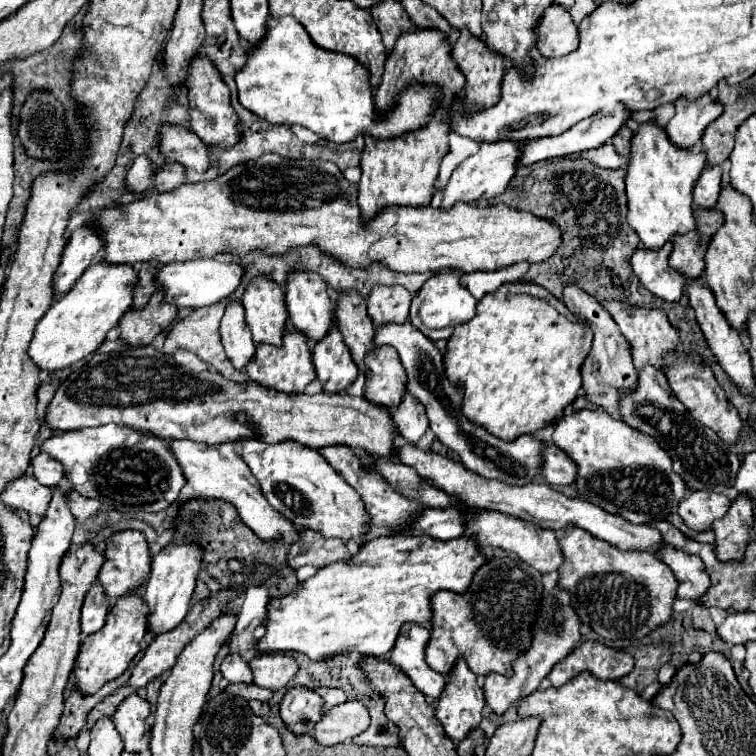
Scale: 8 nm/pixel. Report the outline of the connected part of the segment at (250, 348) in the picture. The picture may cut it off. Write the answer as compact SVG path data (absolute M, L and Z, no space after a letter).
M231 300L225 316L221 320L221 342L225 346L227 358L231 360L231 364L241 370L249 364L249 360L255 354L255 342L251 340L251 332L245 324L245 312L243 306L237 300Z

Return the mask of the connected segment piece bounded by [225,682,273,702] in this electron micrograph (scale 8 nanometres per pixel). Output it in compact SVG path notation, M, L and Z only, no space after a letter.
M251 682L251 684L229 684L225 690L227 690L229 694L243 696L245 700L261 700L261 702L267 702L267 700L273 696L273 690L259 688L259 686L255 686L253 682Z

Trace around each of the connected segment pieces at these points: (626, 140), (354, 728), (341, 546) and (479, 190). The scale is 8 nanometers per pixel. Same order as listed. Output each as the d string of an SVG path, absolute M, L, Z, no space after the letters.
M623 126L623 128L613 136L613 146L617 148L617 152L619 152L621 156L629 156L629 152L631 152L631 138L633 138L633 132L631 132L627 126Z
M347 700L327 714L323 714L321 724L315 726L315 740L323 746L335 746L345 740L353 740L369 728L369 712L359 700Z
M305 530L299 534L301 534L299 542L293 544L287 554L287 562L291 568L301 568L305 564L323 568L333 562L351 560L351 552L347 550L345 542L341 542L339 538L325 538L313 530Z
M497 140L497 142L479 142L479 152L469 156L467 160L463 160L447 188L445 188L445 196L443 196L443 202L441 202L441 208L451 208L455 206L457 202L479 202L481 198L483 200L491 200L495 198L497 194L503 194L505 188L509 186L511 178L515 176L515 170L519 166L519 158L521 158L521 142L515 142L515 140Z

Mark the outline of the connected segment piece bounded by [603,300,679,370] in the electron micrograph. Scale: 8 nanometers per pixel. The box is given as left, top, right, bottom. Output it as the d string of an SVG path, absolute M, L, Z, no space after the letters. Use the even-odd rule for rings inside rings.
M603 302L605 310L611 314L611 318L617 322L617 326L621 328L623 336L629 340L631 344L631 352L633 352L633 364L637 370L641 370L643 366L655 366L659 370L663 370L663 358L673 354L675 348L679 346L679 334L677 330L669 324L667 316L663 310L649 310L649 308L639 308L639 306L629 306L629 304L621 304L621 302Z

